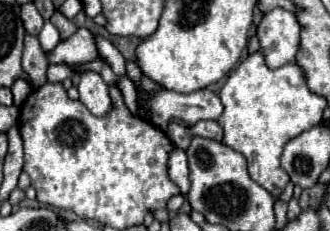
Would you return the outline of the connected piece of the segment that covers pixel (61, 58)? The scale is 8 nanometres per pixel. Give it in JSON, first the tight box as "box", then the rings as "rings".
{"box":[47,27,105,67],"rings":[[[84,27],[78,28],[69,39],[63,39],[57,43],[53,51],[47,53],[47,59],[51,65],[67,65],[67,67],[81,67],[91,61],[105,61],[95,43],[95,35]]]}

